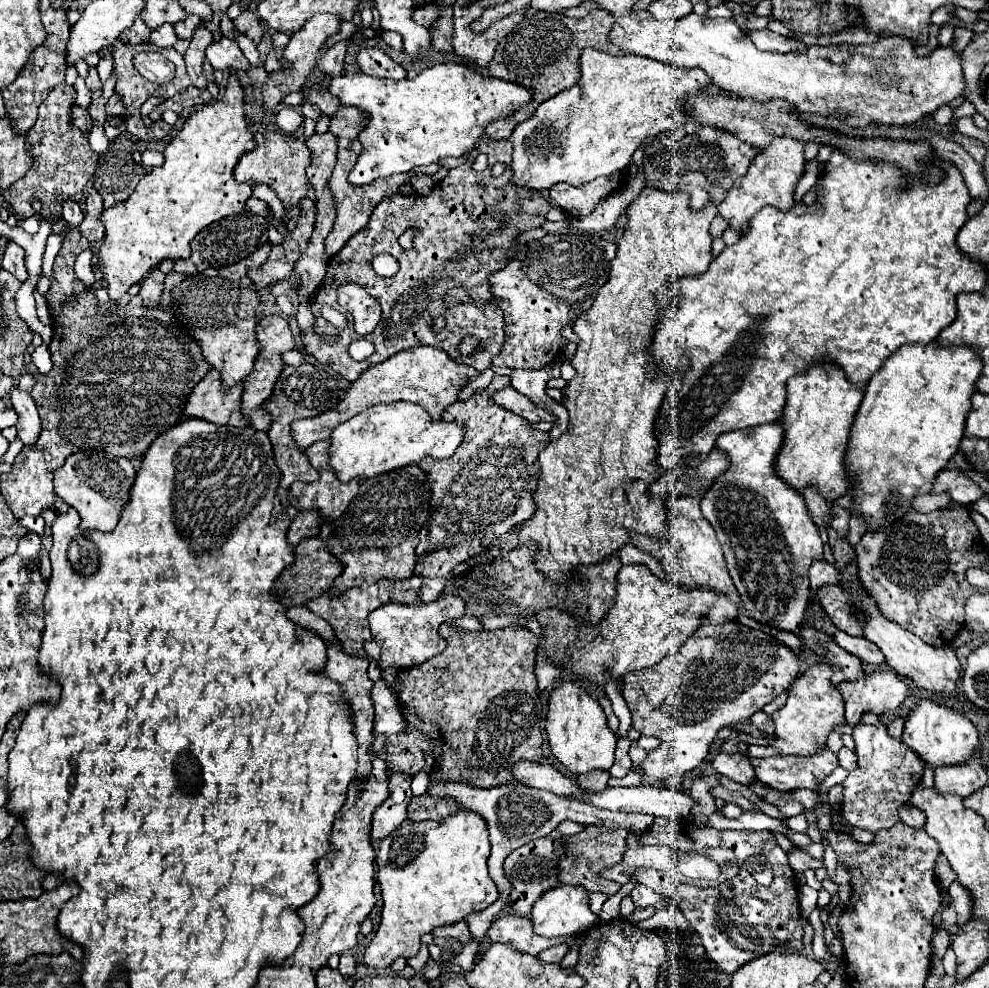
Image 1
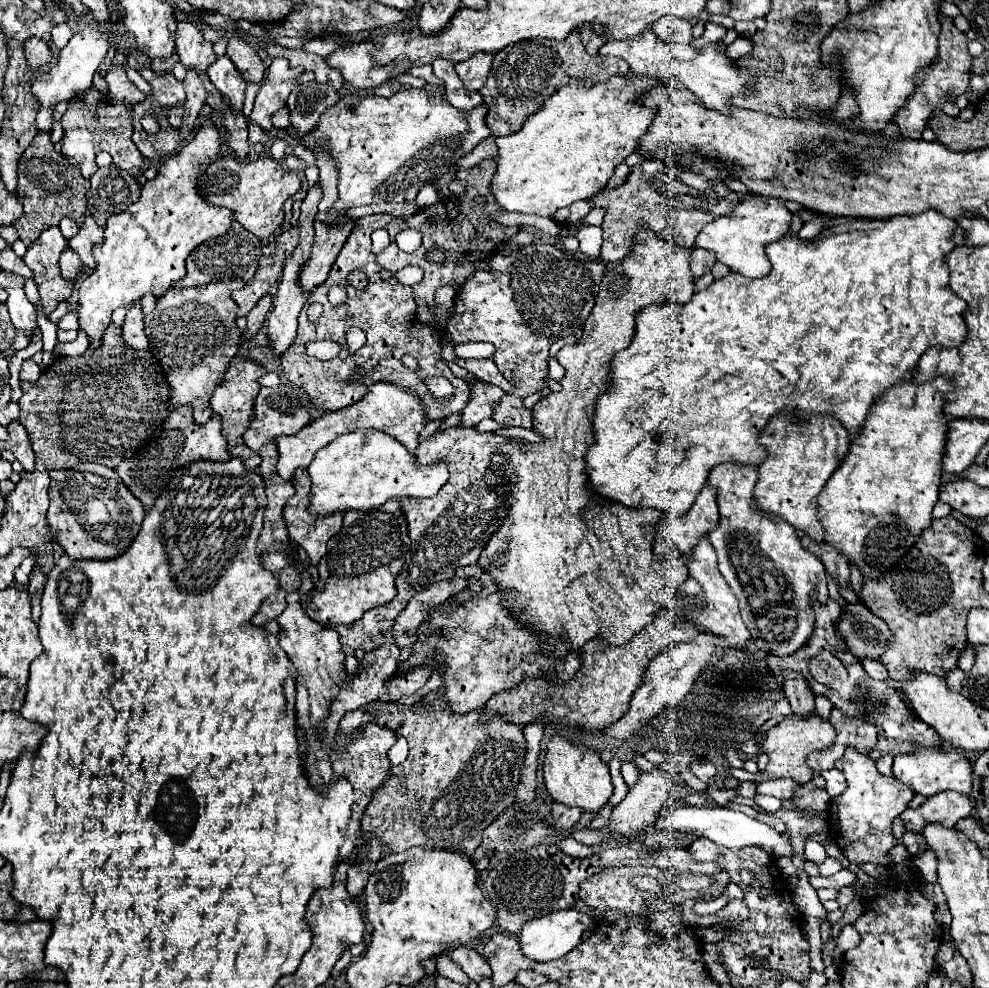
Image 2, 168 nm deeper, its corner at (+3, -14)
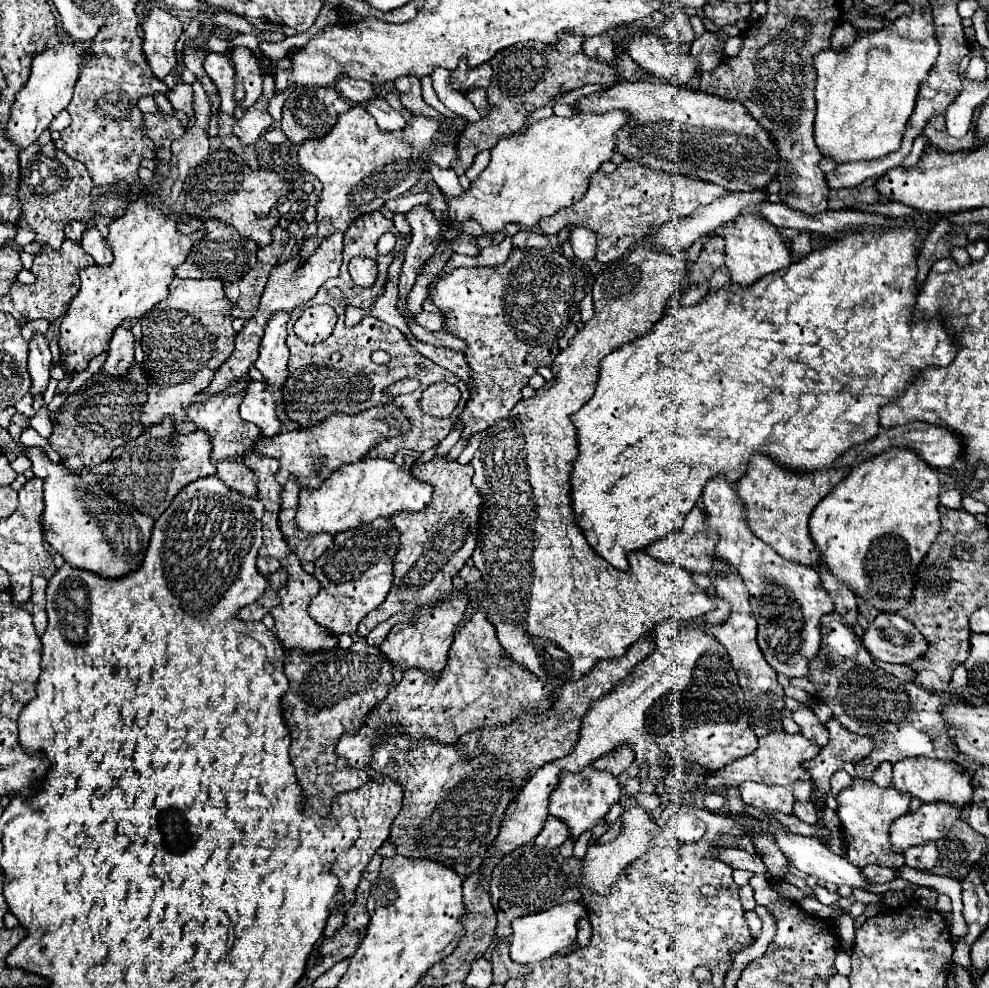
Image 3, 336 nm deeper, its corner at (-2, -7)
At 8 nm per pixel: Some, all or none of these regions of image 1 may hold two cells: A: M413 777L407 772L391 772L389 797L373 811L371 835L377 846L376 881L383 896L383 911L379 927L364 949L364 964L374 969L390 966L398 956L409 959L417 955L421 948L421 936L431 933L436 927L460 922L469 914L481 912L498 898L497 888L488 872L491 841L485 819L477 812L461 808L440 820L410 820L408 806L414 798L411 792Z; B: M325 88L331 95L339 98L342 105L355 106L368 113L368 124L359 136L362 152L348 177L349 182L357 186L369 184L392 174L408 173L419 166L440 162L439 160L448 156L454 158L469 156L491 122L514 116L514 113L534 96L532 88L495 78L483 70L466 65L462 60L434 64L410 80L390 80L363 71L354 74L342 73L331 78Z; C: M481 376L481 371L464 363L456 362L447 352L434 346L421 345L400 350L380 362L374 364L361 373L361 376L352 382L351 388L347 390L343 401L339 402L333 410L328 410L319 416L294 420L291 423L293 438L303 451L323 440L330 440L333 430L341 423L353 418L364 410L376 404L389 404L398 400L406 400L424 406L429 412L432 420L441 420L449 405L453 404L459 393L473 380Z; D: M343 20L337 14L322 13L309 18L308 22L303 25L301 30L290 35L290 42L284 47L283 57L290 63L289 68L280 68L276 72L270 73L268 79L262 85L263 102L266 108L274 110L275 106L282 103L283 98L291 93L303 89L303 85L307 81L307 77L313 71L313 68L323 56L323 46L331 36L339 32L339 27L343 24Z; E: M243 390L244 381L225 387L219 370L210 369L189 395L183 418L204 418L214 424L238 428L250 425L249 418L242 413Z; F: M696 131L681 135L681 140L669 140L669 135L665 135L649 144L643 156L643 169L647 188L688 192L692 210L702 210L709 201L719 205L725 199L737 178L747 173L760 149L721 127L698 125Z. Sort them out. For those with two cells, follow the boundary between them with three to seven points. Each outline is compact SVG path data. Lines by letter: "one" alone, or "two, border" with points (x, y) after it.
A: two, border (408, 817), (392, 831), (376, 845)
B: one
C: one
D: one
E: one
F: one

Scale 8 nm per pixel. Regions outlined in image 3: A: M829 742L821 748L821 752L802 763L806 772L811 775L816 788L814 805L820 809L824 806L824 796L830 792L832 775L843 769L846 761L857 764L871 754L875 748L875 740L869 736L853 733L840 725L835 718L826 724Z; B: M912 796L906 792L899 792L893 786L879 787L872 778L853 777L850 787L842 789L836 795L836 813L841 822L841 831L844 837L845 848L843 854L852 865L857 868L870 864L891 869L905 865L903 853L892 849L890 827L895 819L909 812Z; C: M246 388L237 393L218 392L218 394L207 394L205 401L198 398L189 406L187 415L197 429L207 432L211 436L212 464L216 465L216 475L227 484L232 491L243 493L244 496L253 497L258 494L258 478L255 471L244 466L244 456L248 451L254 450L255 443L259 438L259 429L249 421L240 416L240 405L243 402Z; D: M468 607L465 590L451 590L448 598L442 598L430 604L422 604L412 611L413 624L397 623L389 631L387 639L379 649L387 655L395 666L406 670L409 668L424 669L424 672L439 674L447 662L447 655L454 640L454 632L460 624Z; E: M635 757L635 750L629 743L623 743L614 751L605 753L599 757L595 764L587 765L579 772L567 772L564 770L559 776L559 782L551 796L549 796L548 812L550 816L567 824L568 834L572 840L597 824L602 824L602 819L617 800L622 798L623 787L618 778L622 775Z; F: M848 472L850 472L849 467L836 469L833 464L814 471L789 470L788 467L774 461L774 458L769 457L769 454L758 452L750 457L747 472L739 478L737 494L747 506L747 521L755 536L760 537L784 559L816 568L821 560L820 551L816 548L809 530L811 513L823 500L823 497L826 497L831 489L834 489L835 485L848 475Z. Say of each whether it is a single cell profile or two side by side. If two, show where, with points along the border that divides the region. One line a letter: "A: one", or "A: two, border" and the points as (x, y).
A: one
B: one
C: one
D: one
E: two, border (594, 765), (601, 770), (607, 770), (617, 778)
F: one

